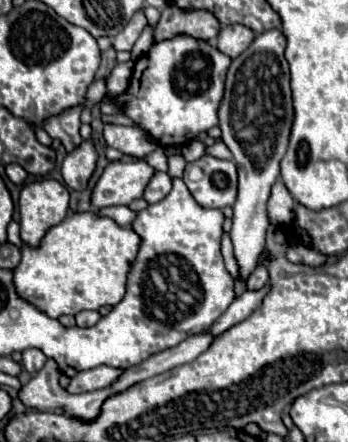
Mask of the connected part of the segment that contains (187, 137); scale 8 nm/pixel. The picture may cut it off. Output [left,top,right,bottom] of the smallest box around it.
[113,36,229,146]

